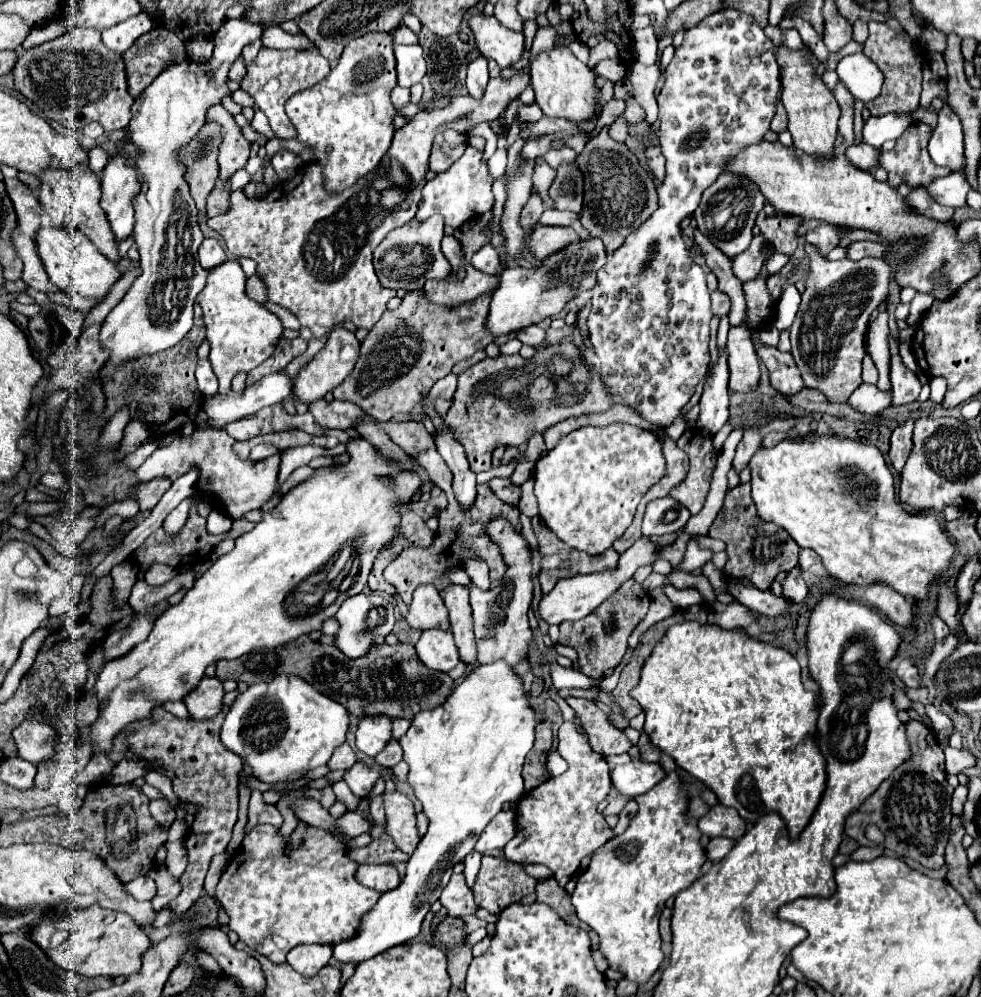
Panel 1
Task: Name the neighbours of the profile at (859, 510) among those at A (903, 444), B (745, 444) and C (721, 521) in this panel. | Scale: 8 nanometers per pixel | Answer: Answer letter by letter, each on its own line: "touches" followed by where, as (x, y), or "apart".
A: touches (887, 461)
B: touches (752, 455)
C: touches (771, 522)

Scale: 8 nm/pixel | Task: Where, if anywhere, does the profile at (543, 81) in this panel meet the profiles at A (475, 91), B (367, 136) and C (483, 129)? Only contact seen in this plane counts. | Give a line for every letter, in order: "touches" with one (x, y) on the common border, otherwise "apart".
A: apart
B: apart
C: apart

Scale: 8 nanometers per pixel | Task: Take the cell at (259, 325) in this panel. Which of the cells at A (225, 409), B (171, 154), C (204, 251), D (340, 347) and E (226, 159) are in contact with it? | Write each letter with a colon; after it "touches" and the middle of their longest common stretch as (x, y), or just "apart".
A: touches (223, 395)
B: touches (203, 287)
C: touches (216, 265)
D: apart
E: apart

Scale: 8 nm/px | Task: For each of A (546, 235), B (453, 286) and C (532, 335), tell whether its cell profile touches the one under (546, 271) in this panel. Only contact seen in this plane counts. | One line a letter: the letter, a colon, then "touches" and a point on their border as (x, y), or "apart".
A: touches (560, 251)
B: touches (497, 285)
C: touches (526, 327)

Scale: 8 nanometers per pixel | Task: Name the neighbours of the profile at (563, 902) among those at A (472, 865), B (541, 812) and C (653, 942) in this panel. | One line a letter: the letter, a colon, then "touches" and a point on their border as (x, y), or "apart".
A: apart
B: touches (558, 883)
C: touches (576, 915)

